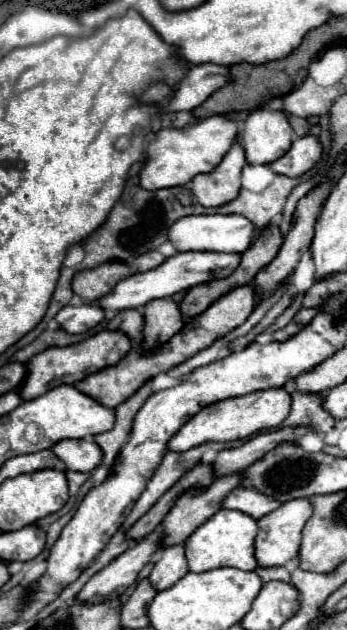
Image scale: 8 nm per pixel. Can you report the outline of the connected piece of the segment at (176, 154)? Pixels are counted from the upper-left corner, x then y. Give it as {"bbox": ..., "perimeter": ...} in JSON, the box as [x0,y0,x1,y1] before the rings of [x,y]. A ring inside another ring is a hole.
{"bbox":[141,115,239,191],"perimeter":[[[213,115],[187,129],[163,129],[153,135],[147,147],[147,163],[141,169],[141,187],[149,191],[187,185],[199,173],[211,173],[223,157],[229,153],[239,137],[239,123],[225,117]]]}

